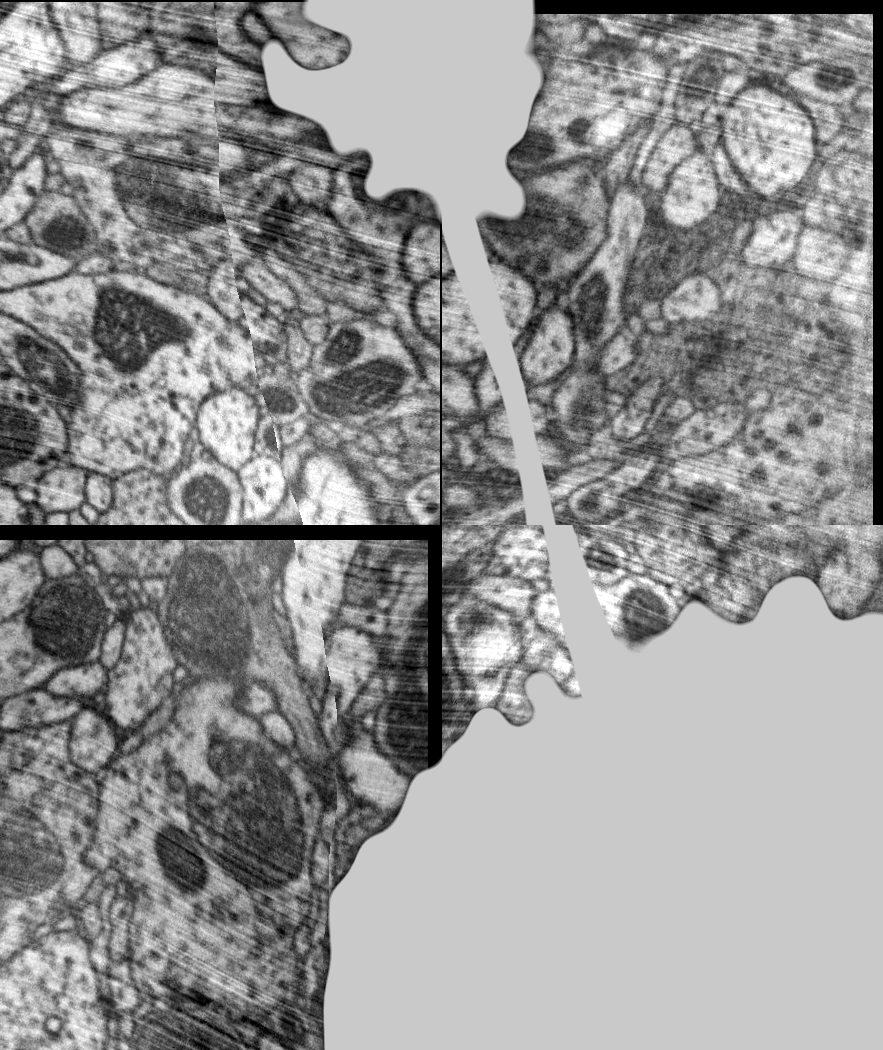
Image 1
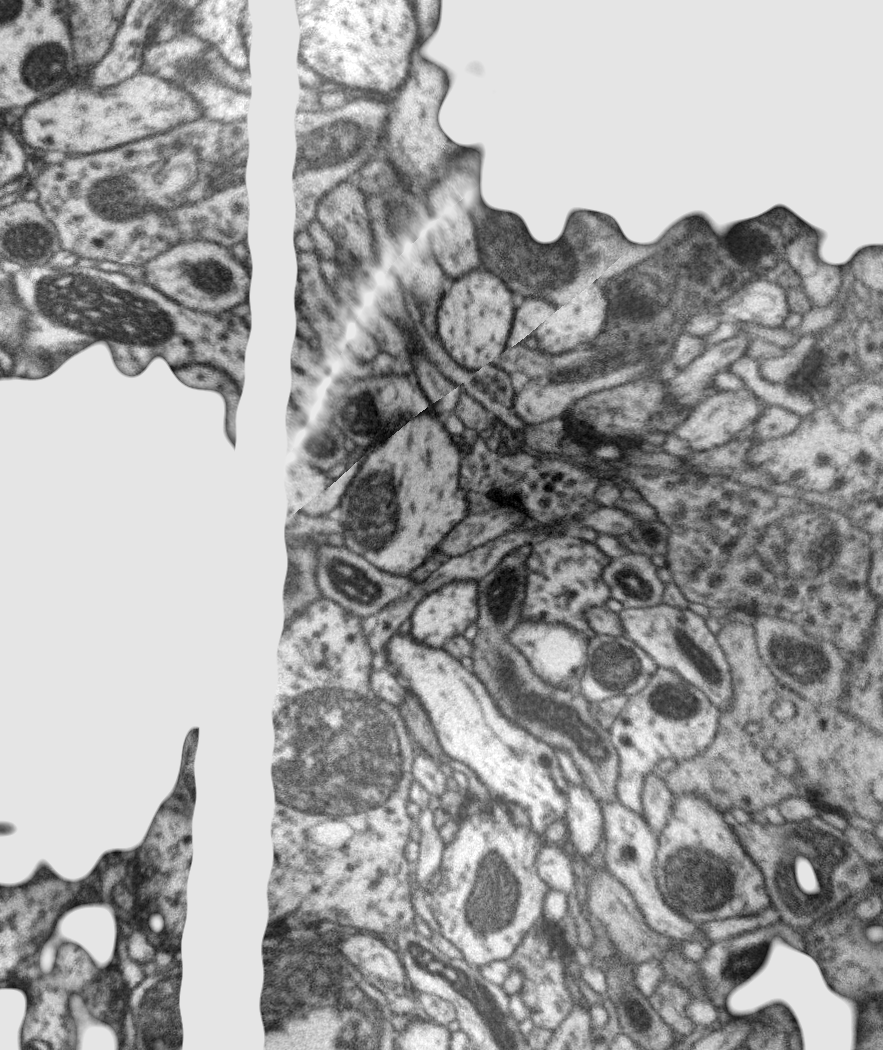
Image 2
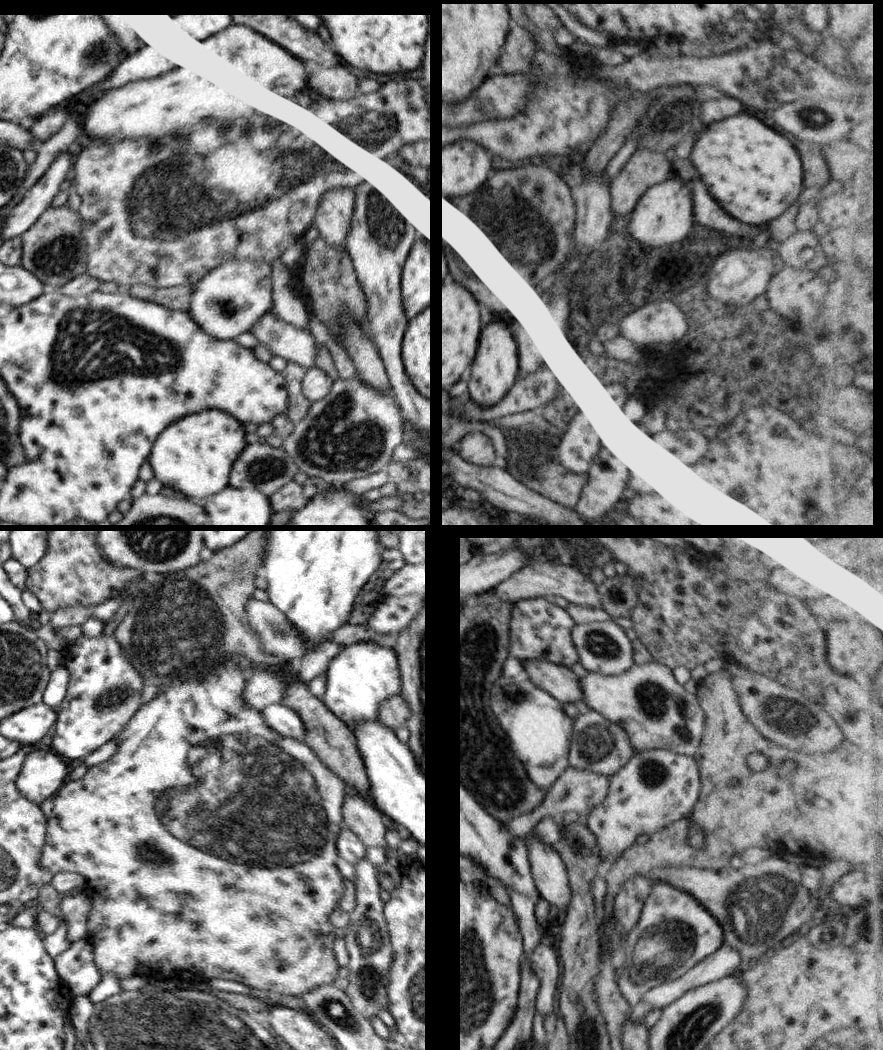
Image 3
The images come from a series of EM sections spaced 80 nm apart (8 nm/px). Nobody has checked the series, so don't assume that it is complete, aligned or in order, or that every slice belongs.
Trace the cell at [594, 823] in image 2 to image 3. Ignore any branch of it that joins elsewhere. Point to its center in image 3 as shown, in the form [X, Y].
[550, 873]

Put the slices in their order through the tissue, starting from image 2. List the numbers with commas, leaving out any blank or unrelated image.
2, 3, 1

